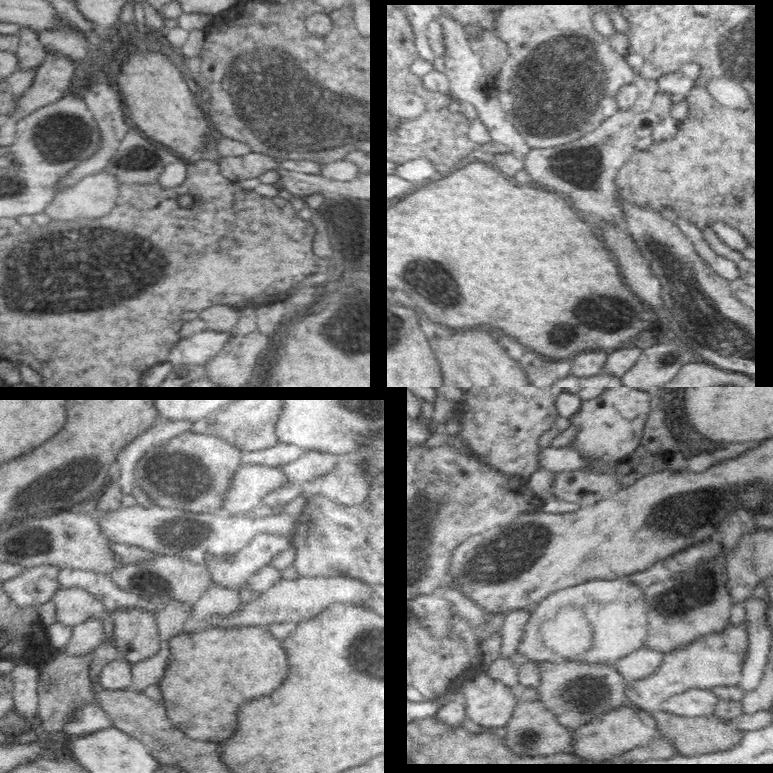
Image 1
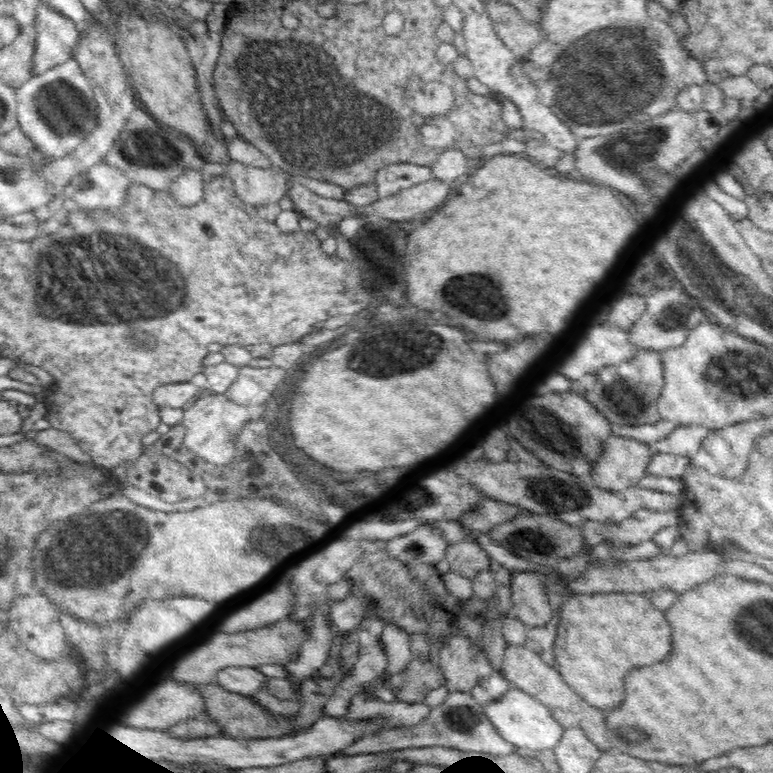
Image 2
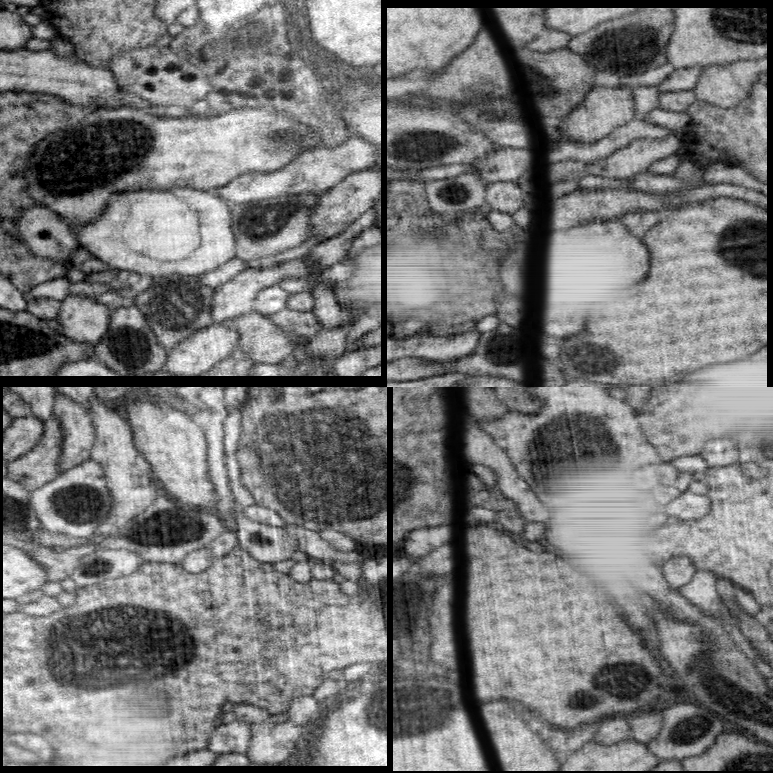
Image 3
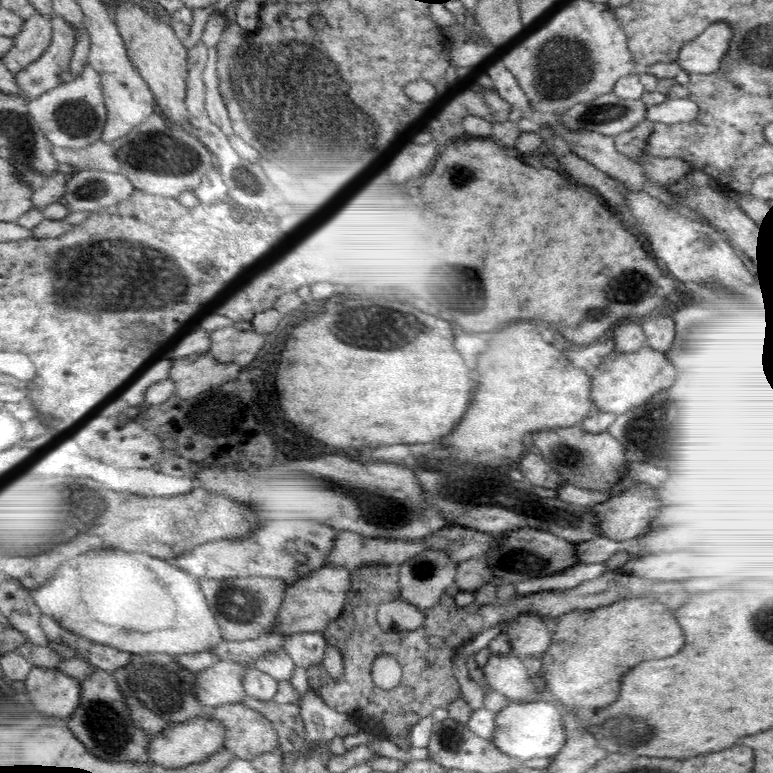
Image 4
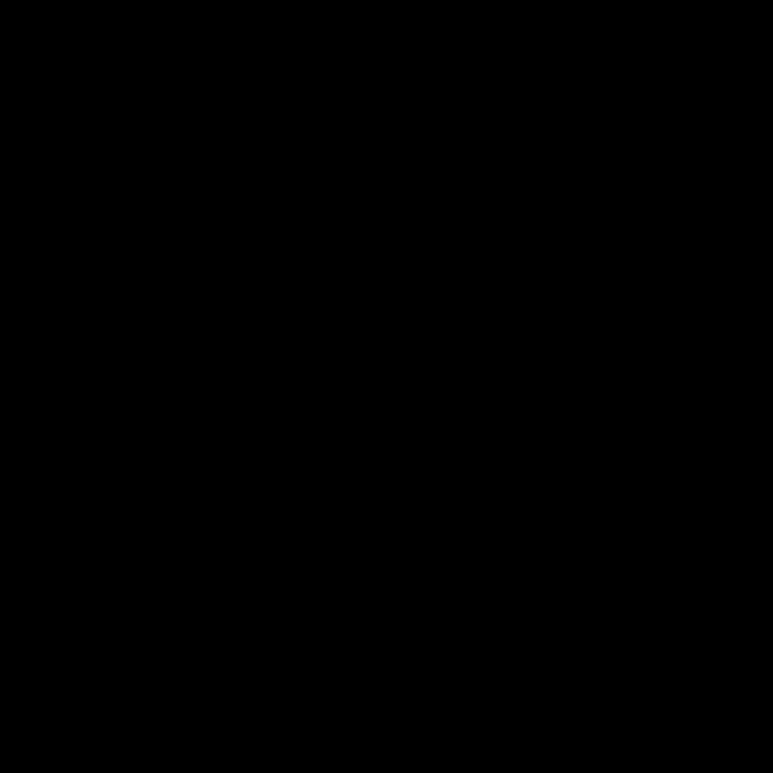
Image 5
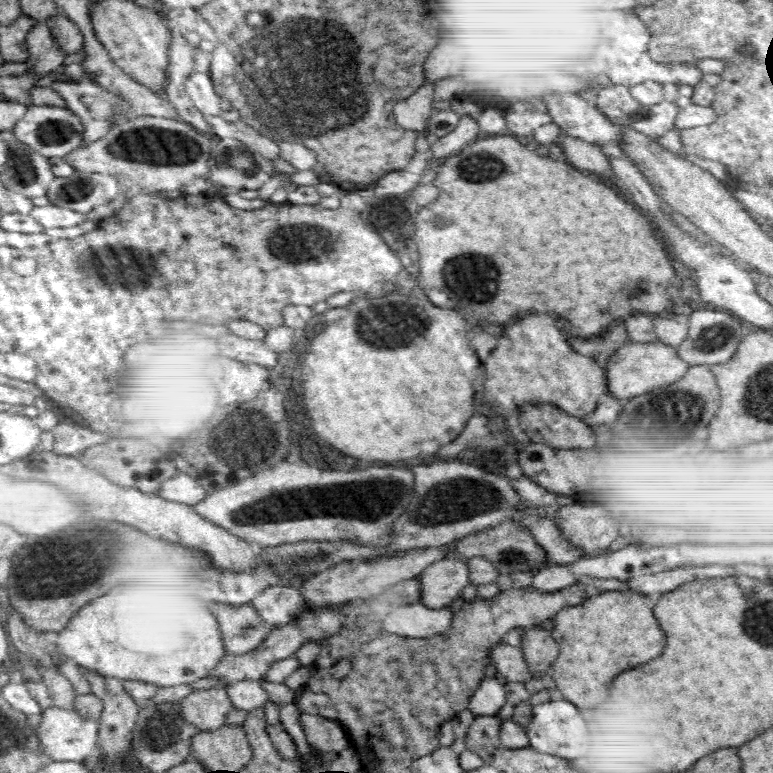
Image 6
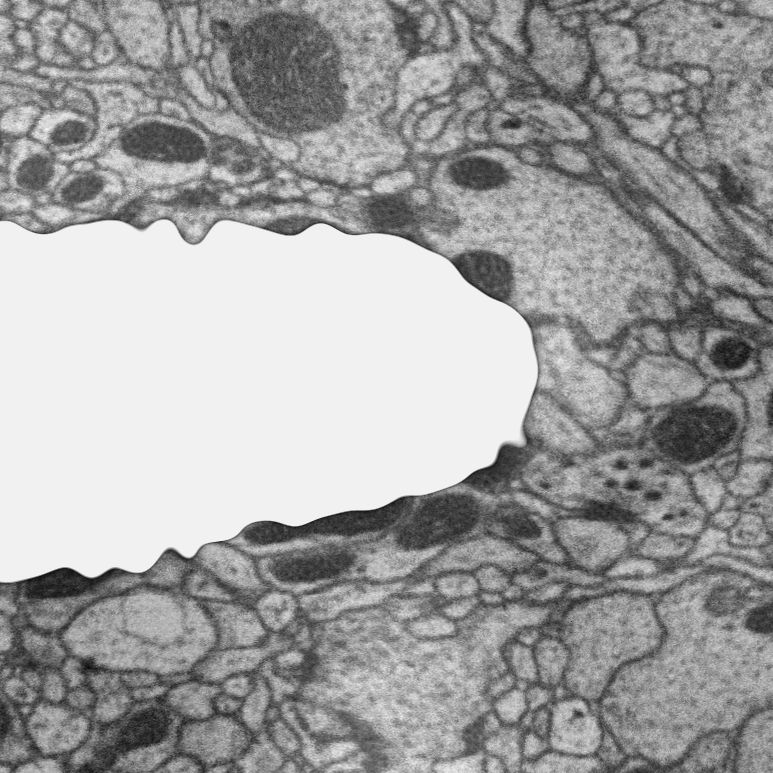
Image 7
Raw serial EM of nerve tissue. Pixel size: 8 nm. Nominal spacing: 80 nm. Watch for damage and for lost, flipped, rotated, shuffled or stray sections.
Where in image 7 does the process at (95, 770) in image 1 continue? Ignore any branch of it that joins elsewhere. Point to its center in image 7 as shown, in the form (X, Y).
(572, 728)

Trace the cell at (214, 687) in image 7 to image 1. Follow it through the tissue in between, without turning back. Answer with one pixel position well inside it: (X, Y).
(719, 660)

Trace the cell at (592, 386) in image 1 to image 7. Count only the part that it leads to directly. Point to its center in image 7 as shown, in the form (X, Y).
(656, 380)

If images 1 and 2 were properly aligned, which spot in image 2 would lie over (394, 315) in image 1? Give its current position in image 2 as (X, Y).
(429, 335)

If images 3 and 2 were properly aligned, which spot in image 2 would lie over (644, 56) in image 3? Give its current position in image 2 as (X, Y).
(645, 411)

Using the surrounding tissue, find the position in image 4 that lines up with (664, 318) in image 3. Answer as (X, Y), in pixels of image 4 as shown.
(699, 688)

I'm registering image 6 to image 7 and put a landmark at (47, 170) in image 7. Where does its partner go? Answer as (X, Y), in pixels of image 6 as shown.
(32, 173)

